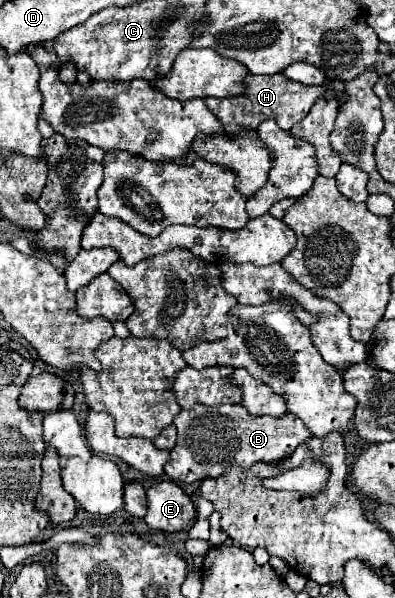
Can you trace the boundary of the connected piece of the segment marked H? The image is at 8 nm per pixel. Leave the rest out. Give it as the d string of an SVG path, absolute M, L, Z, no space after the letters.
M247 74L243 84L245 84L243 94L219 98L219 100L205 98L205 106L217 116L217 120L223 124L225 132L239 134L239 130L243 130L243 128L253 130L259 126L259 122L263 122L267 118L275 118L279 122L279 126L283 126L285 130L291 130L291 126L301 122L301 118L311 110L315 100L319 96L327 94L325 86L305 86L305 84L291 82L291 80L283 78L283 74L273 74L273 76Z

